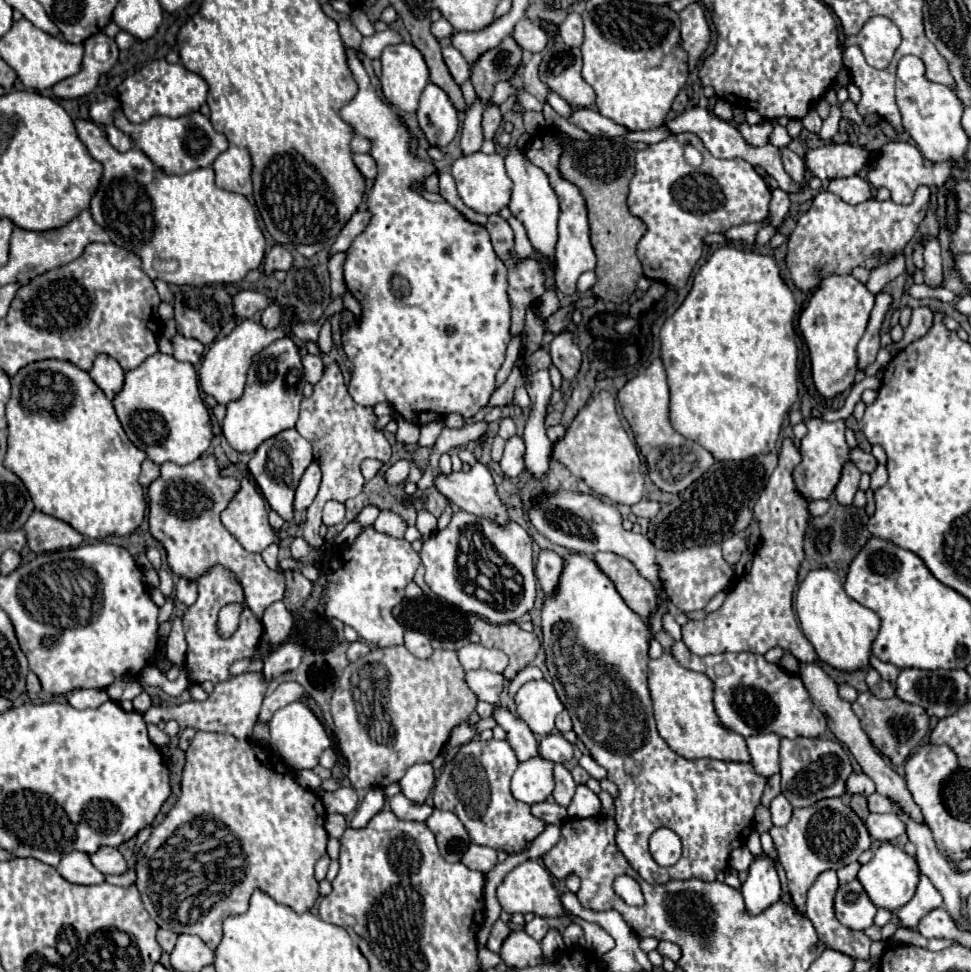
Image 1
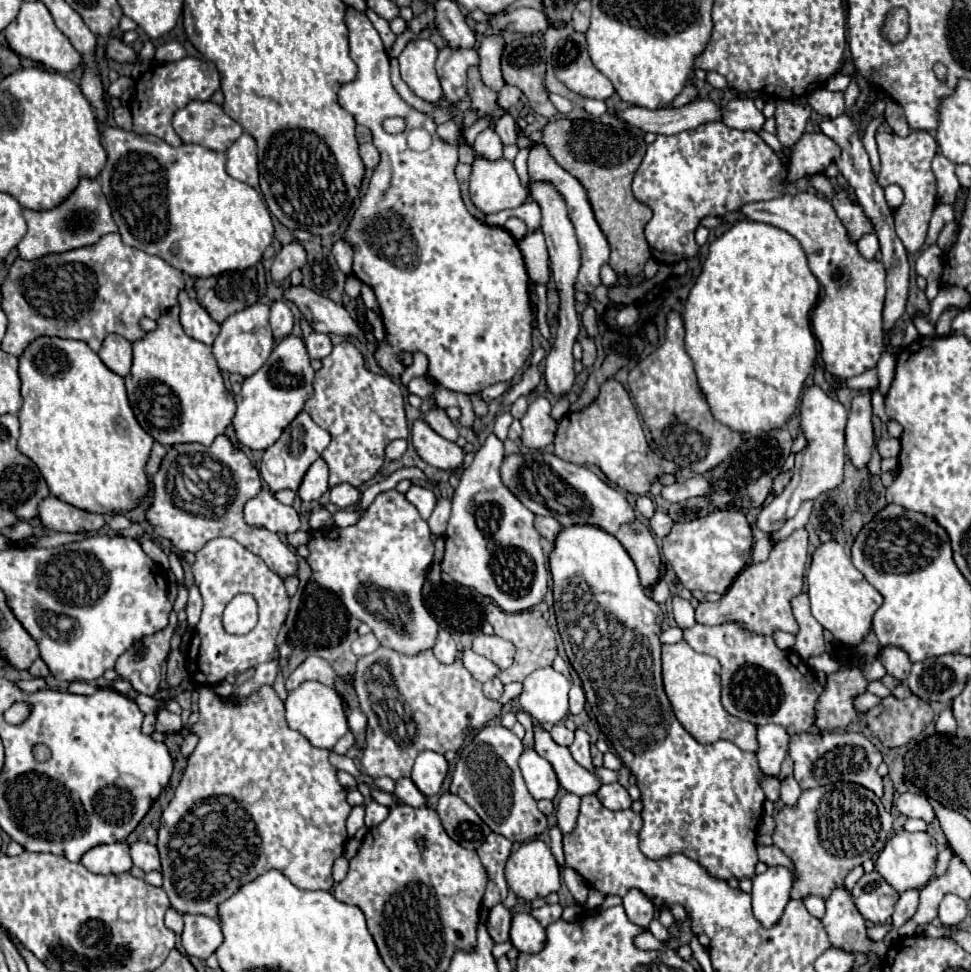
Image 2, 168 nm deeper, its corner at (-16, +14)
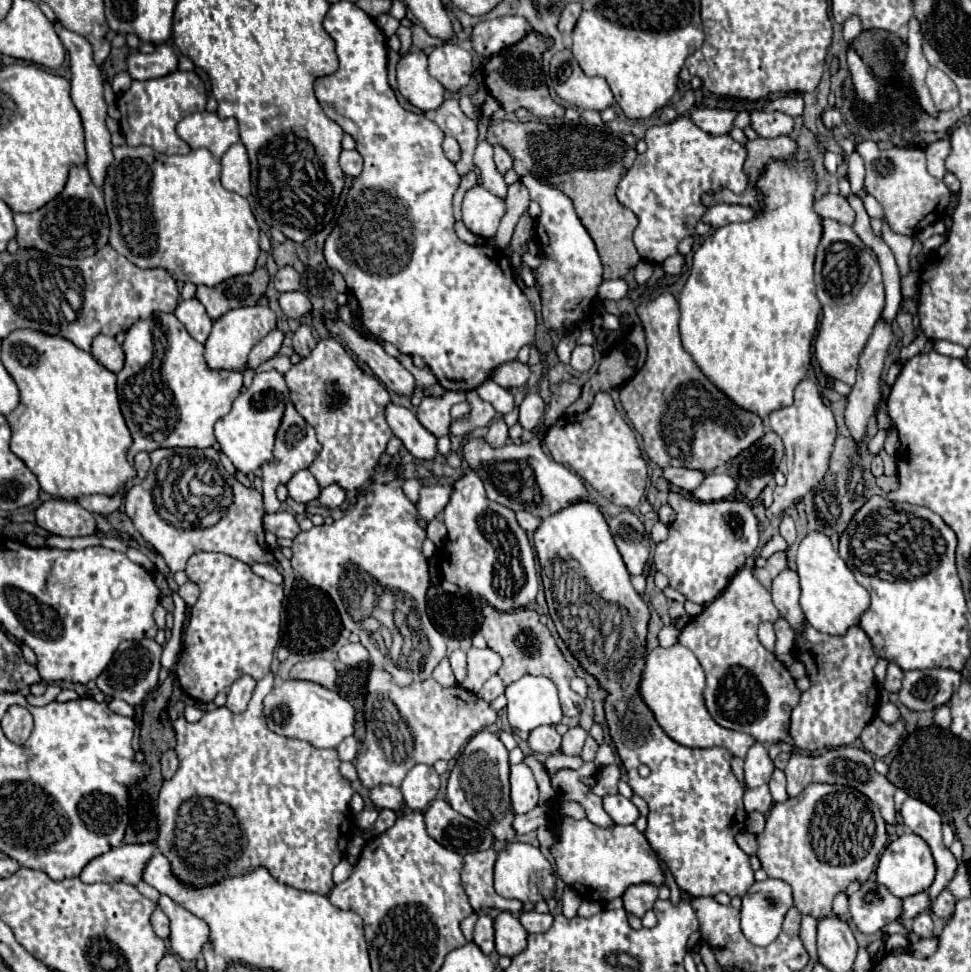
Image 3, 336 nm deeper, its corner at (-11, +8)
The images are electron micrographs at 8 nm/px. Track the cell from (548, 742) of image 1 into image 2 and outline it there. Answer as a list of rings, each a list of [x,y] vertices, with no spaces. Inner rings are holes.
[[[564,722],[554,724],[554,726],[552,726],[552,730],[550,730],[550,734],[552,734],[554,742],[556,742],[556,744],[560,744],[560,746],[570,746],[570,744],[574,742],[574,732],[572,732],[572,730],[568,730],[568,728],[564,726]]]

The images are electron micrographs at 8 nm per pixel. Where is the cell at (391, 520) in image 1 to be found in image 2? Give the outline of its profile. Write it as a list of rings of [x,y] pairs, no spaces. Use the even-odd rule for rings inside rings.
[[[410,486],[410,490],[406,492],[406,500],[418,508],[418,512],[424,520],[430,518],[432,510],[436,506],[434,492],[428,490],[428,488],[422,488],[422,486]]]

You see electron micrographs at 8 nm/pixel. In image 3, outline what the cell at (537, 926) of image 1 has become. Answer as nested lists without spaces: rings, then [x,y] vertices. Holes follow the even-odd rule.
[[[529,910],[529,912],[523,912],[519,916],[519,920],[521,920],[521,926],[527,932],[545,932],[547,928],[551,928],[553,916],[551,914],[539,914],[535,910]]]

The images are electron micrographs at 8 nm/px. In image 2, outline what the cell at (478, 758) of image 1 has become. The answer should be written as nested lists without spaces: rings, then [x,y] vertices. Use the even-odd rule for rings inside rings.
[[[500,724],[484,726],[460,752],[450,786],[450,792],[460,796],[490,826],[492,832],[502,834],[514,844],[524,844],[538,838],[548,826],[546,816],[538,810],[536,800],[528,792],[518,768],[518,758],[524,750],[524,742],[512,730]]]

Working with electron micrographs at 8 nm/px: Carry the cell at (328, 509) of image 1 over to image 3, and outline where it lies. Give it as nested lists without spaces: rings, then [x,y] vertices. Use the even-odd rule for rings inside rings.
[[[337,484],[321,488],[321,494],[319,494],[319,504],[321,506],[333,510],[333,508],[339,508],[343,502],[345,502],[345,490],[339,488]]]

